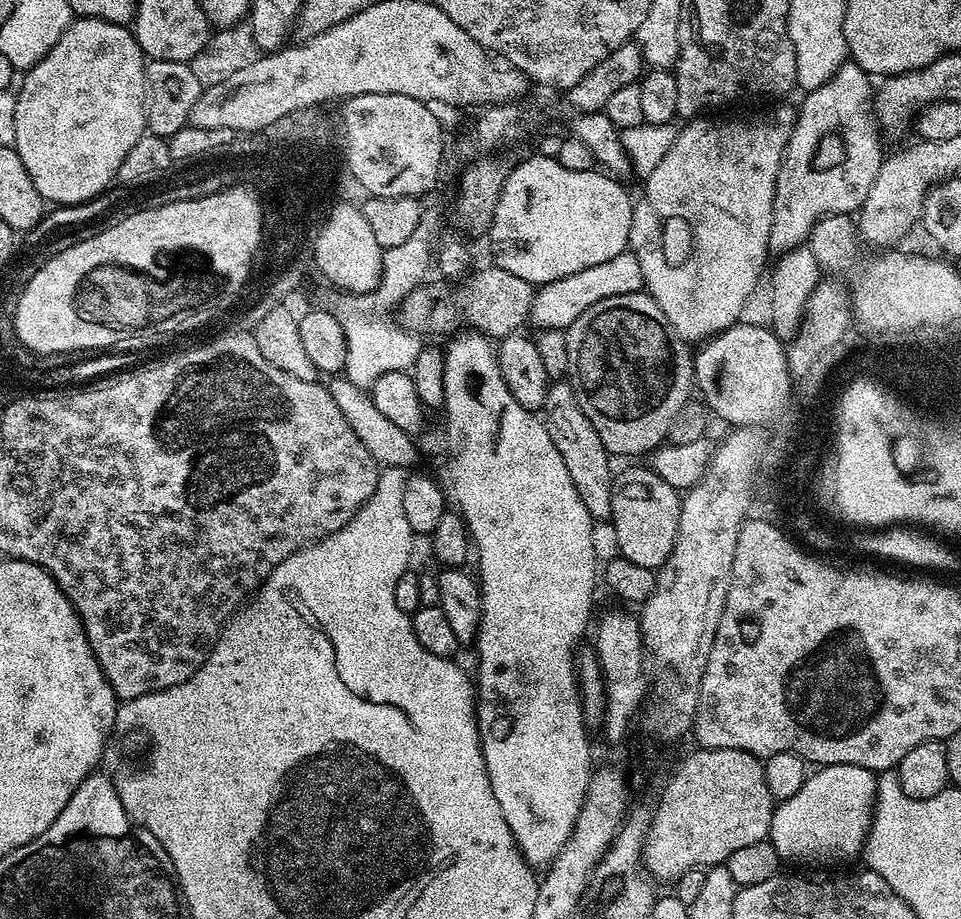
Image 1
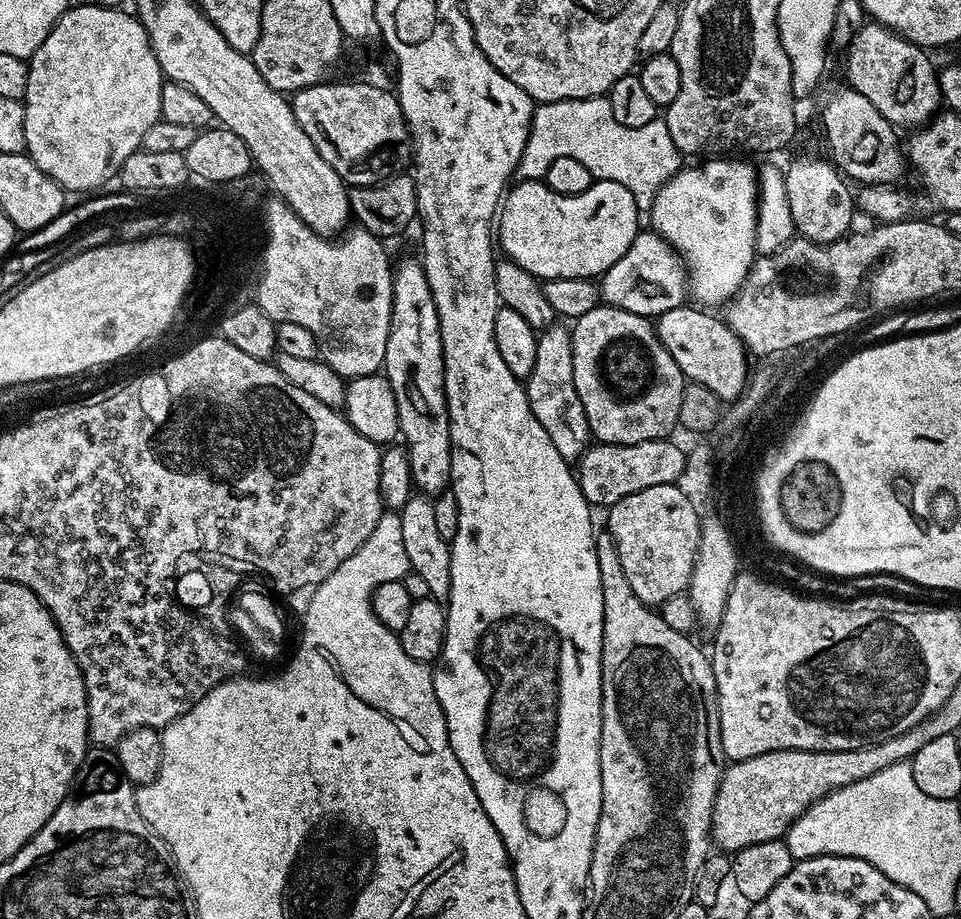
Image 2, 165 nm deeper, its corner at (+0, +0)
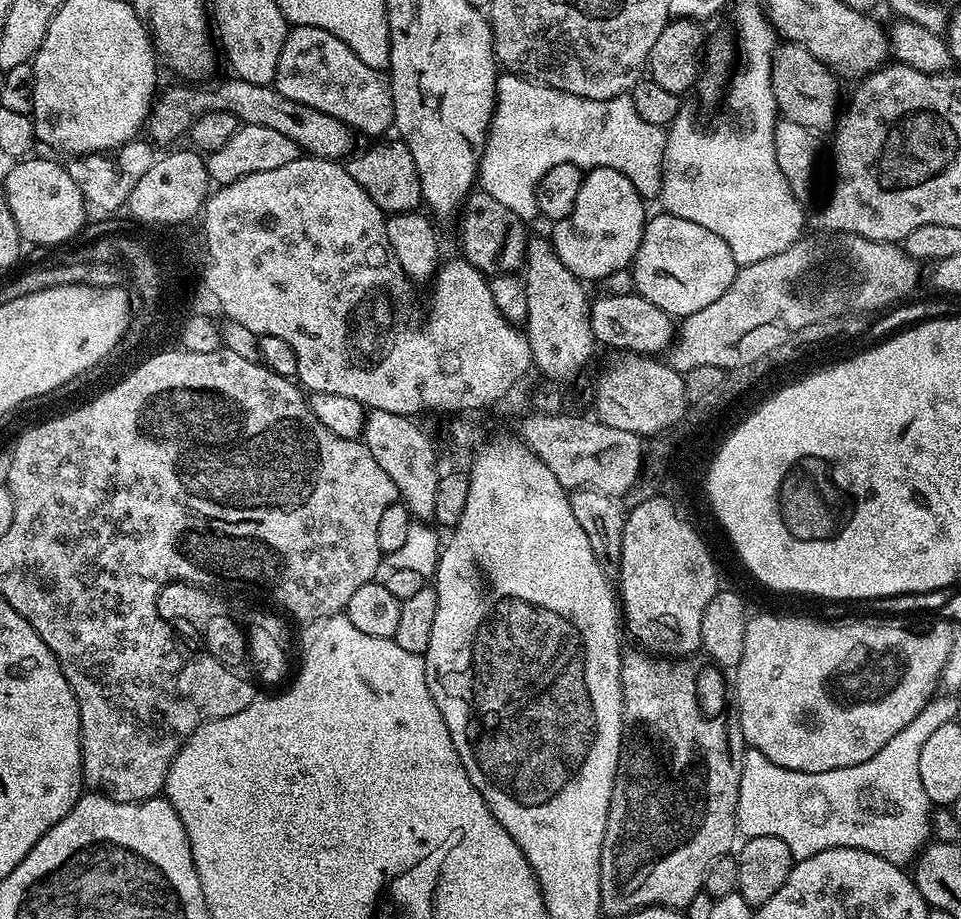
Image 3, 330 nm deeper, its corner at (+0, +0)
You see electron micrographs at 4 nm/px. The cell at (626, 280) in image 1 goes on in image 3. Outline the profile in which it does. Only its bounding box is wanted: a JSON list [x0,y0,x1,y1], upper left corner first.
[630,211,738,318]

